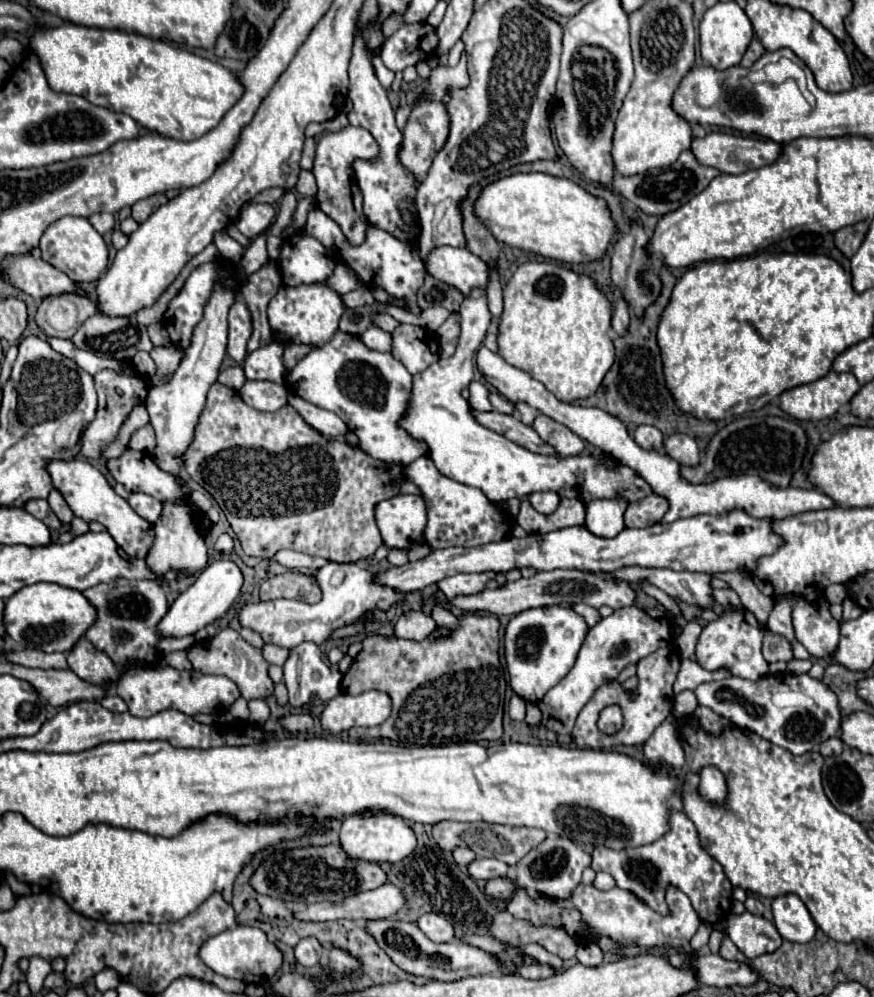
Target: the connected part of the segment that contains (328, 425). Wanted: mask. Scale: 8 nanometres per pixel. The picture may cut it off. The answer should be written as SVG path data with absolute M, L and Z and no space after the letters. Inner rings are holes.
M289 395L289 405L295 407L299 411L299 415L313 427L317 429L323 437L345 437L349 433L349 427L345 425L345 421L341 417L337 417L331 411L319 409L317 405L301 399L299 395Z

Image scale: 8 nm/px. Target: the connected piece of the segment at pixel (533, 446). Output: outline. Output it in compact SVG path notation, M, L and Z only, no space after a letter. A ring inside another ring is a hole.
M471 411L475 415L475 419L485 425L487 429L507 437L509 441L529 449L531 453L539 453L539 455L547 455L547 457L559 457L559 453L555 451L555 447L547 445L537 433L533 427L521 423L519 419L515 419L513 415L503 415L503 413L497 413L497 411L491 411L491 413L477 413L477 411Z

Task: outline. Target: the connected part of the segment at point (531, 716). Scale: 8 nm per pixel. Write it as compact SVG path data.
M527 702L525 721L531 726L539 726L541 711L536 703Z

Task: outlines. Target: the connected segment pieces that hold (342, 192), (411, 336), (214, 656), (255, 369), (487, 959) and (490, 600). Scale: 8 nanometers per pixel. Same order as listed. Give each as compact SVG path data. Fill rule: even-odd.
M347 125L341 131L329 131L319 139L319 145L315 149L315 161L313 161L313 175L317 179L317 195L315 205L329 215L345 233L345 237L351 241L351 245L361 245L365 241L367 233L367 217L363 217L363 193L355 181L355 169L353 163L357 159L361 161L373 161L379 155L379 145L373 139L373 135L363 127Z
M403 323L393 331L391 355L399 359L411 375L415 375L439 359L439 345L435 335L427 329Z
M223 629L213 639L207 639L205 643L195 643L189 649L189 661L195 671L207 673L207 675L225 675L229 677L241 691L243 699L263 699L273 695L273 681L267 675L269 663L263 657L263 651L249 645L237 631Z
M273 341L253 353L245 359L245 375L249 381L273 381L283 385L285 383L285 367L281 363L285 345L279 341Z
M381 919L381 921L369 921L367 931L377 939L379 947L391 957L391 961L403 969L405 973L417 975L417 977L427 977L427 979L437 979L437 981L459 981L463 977L471 975L495 975L499 971L499 963L495 961L493 955L459 943L433 943L419 927L417 923L407 923L399 919Z
M553 569L553 571L543 571L537 573L529 579L519 579L519 581L507 581L505 585L499 585L497 589L489 591L483 589L475 595L459 595L449 599L449 605L457 611L457 613L475 613L475 611L487 611L491 615L517 615L525 609L533 609L533 607L547 607L547 605L575 605L575 603L587 603L591 607L601 607L601 605L609 605L613 609L621 609L627 607L635 601L635 591L629 583L621 581L603 581L599 579L595 573L587 573L587 571L563 571L563 569Z

